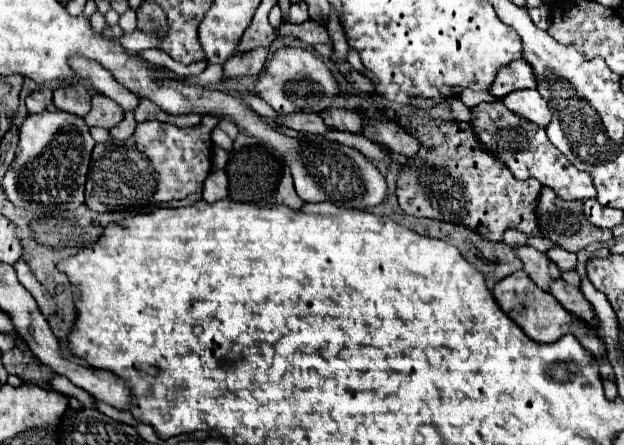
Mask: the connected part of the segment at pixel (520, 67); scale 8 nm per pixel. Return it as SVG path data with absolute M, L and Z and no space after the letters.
M517 59L517 63L509 63L509 67L501 67L497 79L493 81L493 87L489 87L489 93L493 97L505 97L507 93L523 87L535 87L535 75L529 63Z

